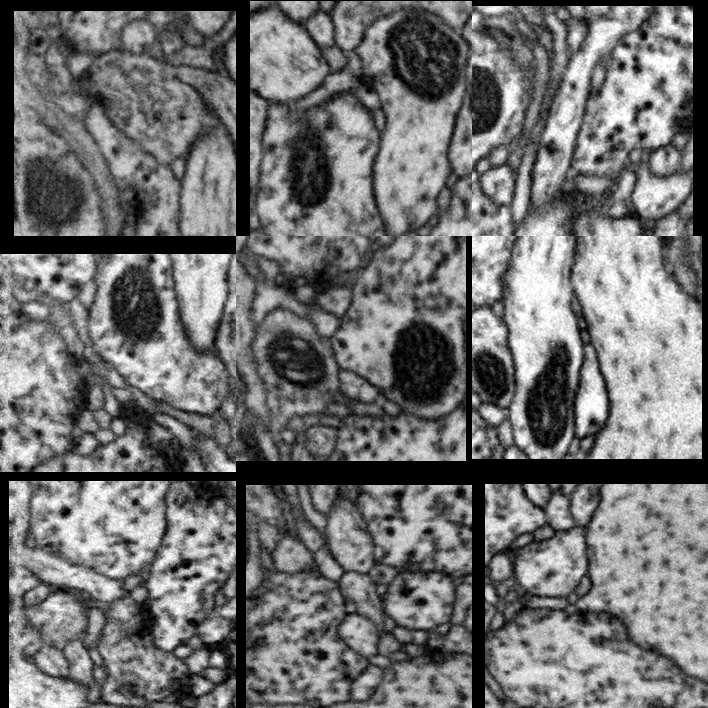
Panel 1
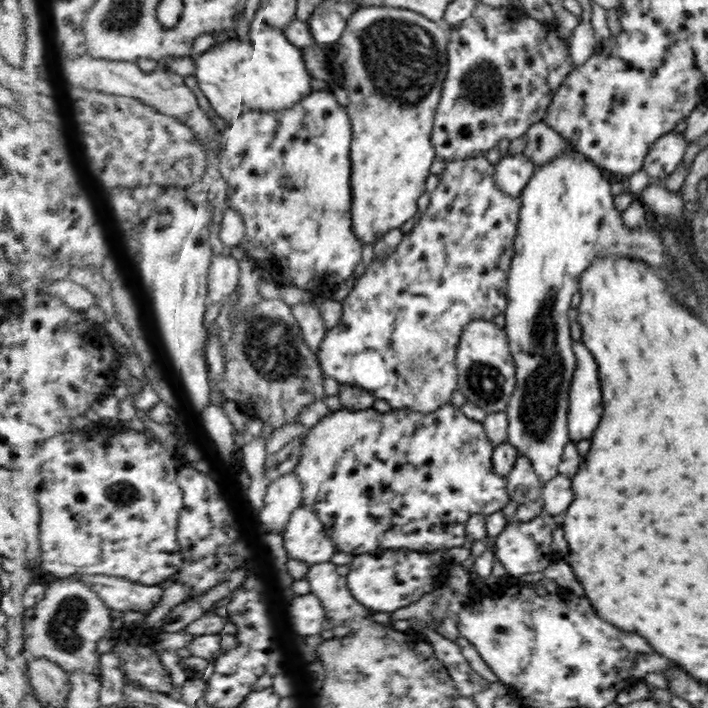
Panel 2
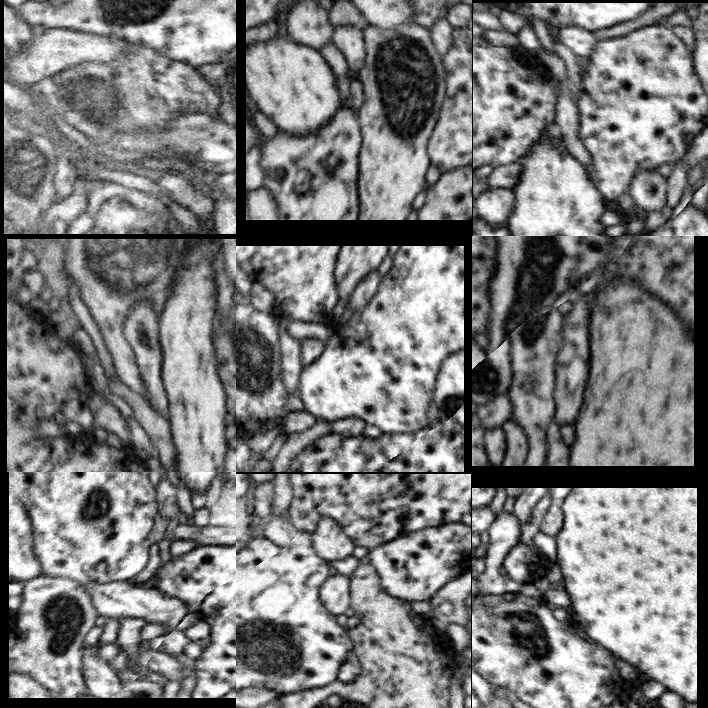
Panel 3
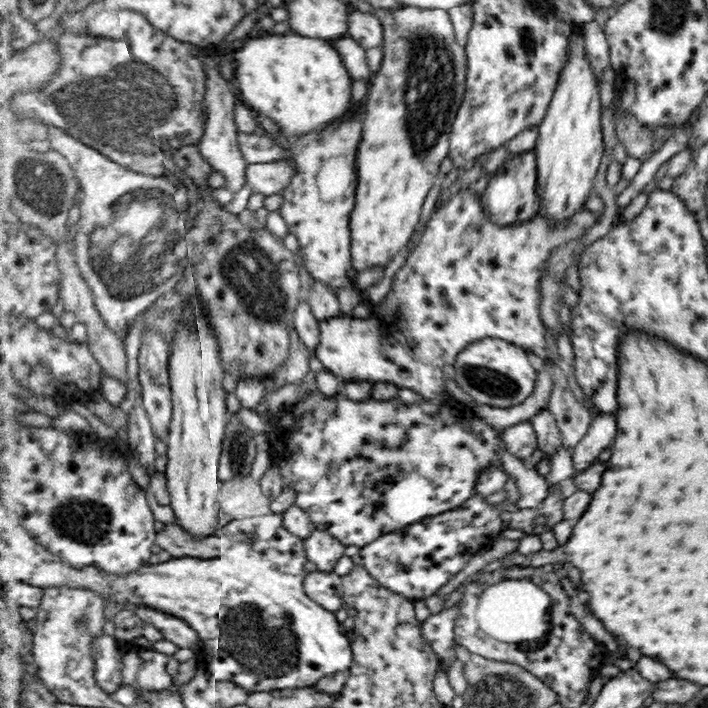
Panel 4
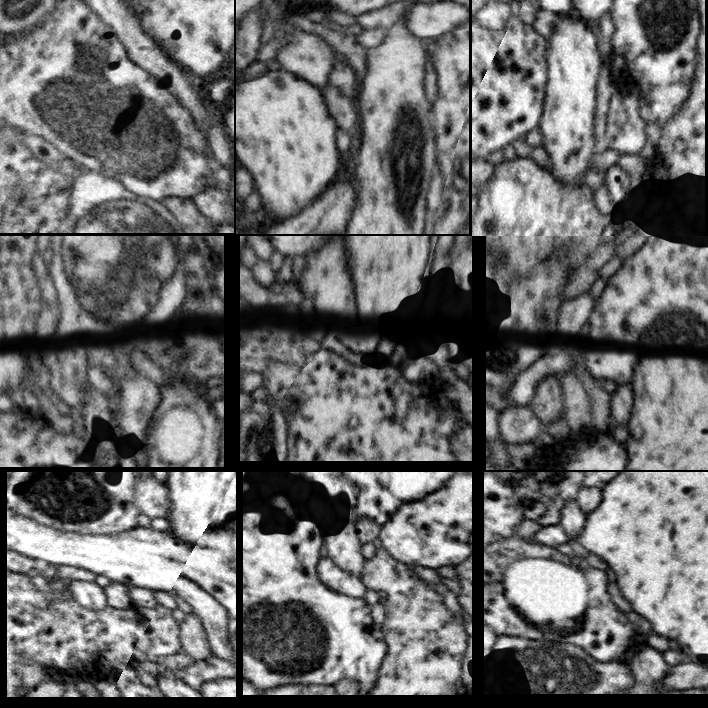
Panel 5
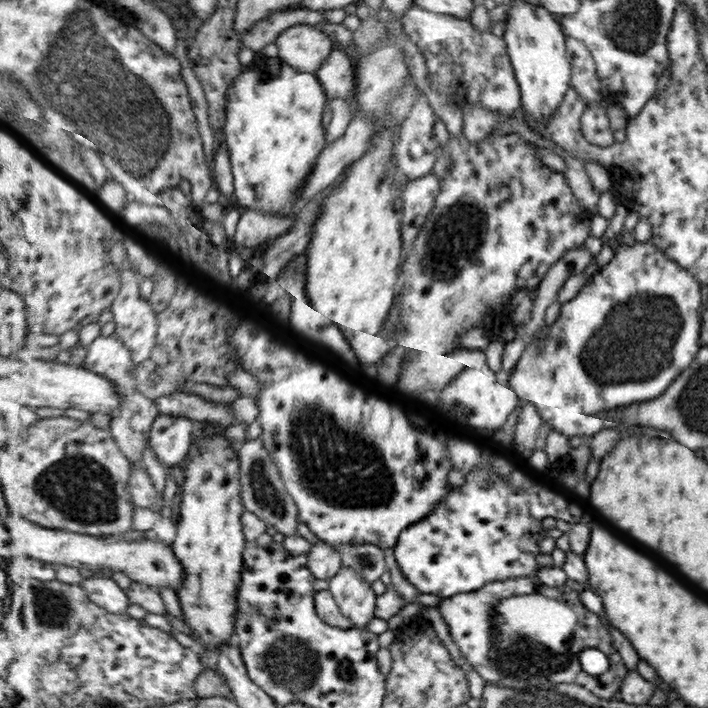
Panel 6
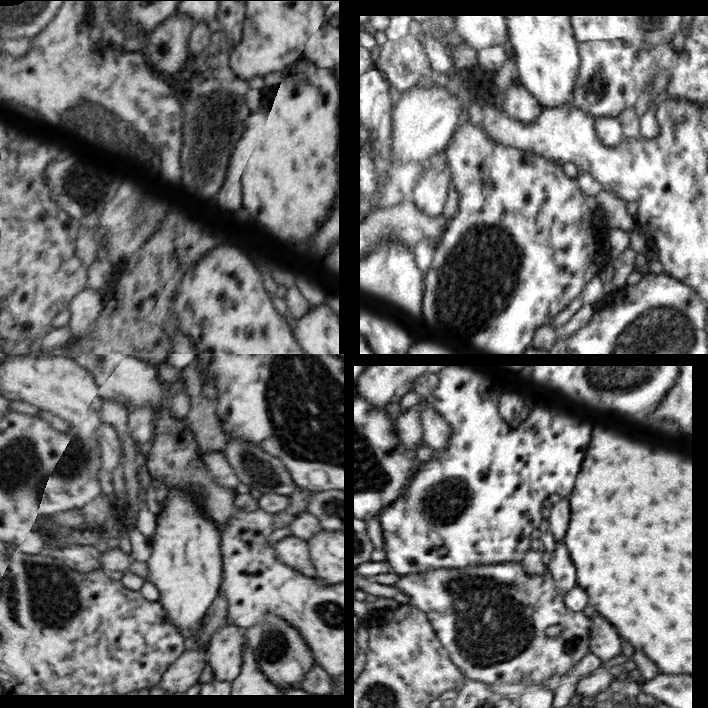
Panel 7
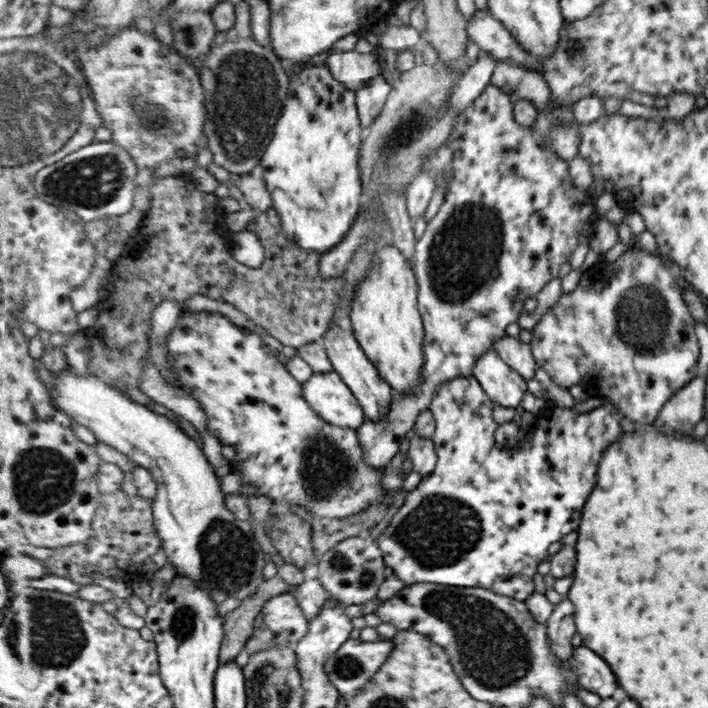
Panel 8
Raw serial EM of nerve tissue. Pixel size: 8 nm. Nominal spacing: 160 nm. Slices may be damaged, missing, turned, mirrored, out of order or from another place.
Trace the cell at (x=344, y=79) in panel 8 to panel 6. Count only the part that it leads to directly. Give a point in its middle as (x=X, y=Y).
(x=304, y=46)

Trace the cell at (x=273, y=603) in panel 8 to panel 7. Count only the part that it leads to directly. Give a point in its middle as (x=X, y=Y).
(x=294, y=551)

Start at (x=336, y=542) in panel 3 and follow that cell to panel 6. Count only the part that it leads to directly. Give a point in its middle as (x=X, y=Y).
(x=356, y=597)

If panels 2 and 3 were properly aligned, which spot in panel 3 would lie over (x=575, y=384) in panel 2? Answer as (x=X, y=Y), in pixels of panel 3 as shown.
(x=567, y=377)

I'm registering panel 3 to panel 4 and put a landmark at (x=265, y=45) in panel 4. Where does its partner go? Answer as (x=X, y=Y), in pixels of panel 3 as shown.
(x=272, y=58)

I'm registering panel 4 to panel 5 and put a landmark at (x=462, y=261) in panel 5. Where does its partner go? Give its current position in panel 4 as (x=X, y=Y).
(x=440, y=251)

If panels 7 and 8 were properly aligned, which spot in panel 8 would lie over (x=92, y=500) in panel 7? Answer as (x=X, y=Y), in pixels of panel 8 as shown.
(x=103, y=539)

